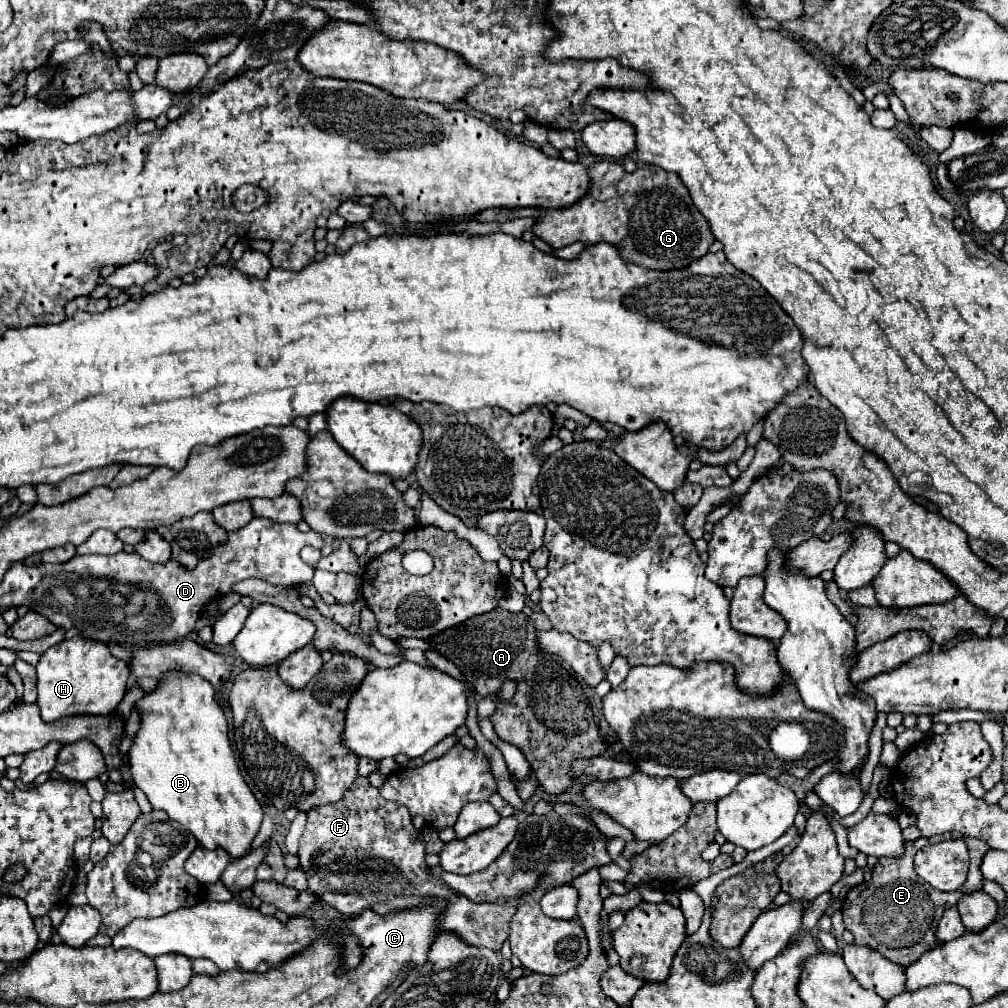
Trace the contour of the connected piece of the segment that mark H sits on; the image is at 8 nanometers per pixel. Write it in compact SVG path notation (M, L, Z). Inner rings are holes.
M84 637L64 639L42 653L38 665L38 701L44 721L58 721L70 715L112 715L124 697L130 675L128 665L116 659L108 645Z

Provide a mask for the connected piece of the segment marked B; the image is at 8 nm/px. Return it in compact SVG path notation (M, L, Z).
M168 673L168 677L160 679L156 689L144 693L144 697L136 701L136 711L140 713L140 727L128 751L130 773L136 787L146 793L154 809L162 809L168 817L180 821L202 847L222 847L232 859L246 855L250 841L260 829L262 807L236 765L228 739L228 723L214 699L214 687L192 673Z

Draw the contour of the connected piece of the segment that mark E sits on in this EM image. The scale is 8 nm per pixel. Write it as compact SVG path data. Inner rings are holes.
M944 833L940 837L920 837L912 843L904 843L904 855L902 857L880 857L874 865L872 881L856 885L848 891L844 903L842 903L842 915L844 915L844 927L854 933L858 945L868 945L870 949L876 949L882 953L882 957L898 963L898 965L910 965L932 949L934 945L934 919L940 919L944 909L950 905L956 905L956 901L962 895L960 891L954 893L942 893L934 887L930 887L926 881L922 881L914 871L914 855L924 845L944 841L944 839L956 839L962 837L960 833Z

